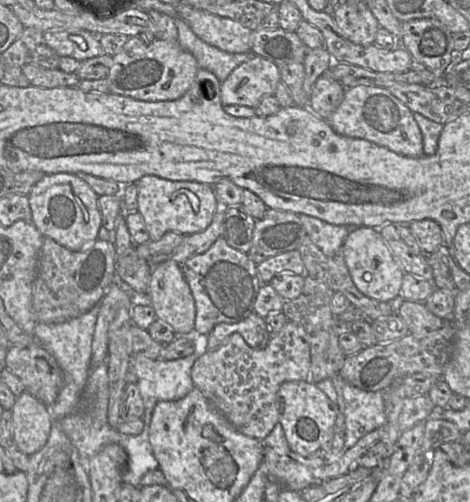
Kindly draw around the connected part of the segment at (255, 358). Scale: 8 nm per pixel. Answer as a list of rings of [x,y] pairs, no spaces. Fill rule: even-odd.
[[[288,320],[273,334],[264,349],[250,347],[237,333],[213,351],[206,351],[194,362],[191,378],[196,387],[242,434],[263,440],[276,426],[281,411],[278,394],[281,384],[307,381],[311,349],[302,325]]]

